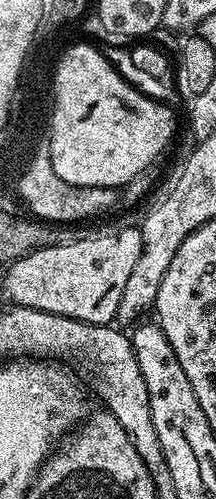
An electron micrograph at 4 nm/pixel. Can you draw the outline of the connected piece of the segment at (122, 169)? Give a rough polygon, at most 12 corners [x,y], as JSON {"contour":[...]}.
{"contour":[[73,45],[49,158],[79,187],[124,187],[173,137],[168,104]]}

